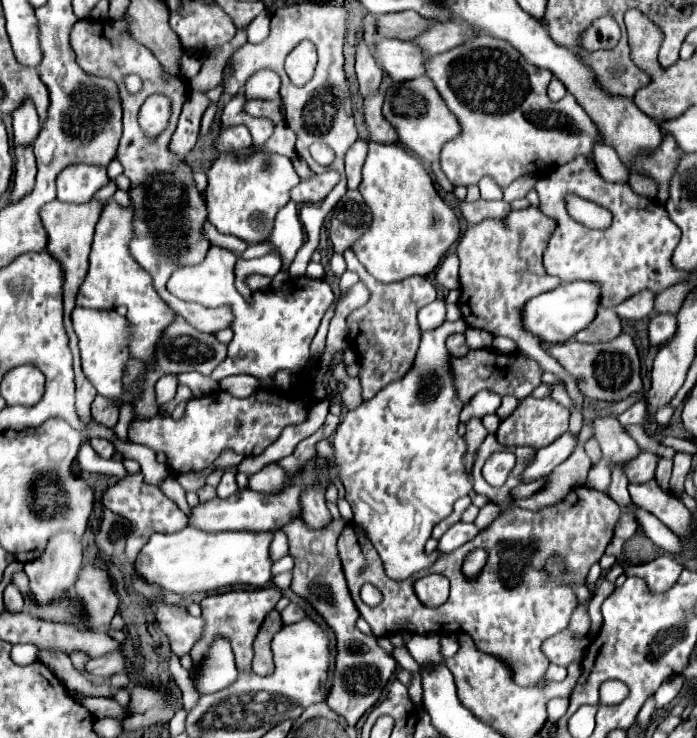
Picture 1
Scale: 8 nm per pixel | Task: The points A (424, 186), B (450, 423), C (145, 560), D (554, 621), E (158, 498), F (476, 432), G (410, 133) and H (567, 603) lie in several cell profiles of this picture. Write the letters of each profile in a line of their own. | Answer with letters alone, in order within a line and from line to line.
A
B
C
D H
E
F
G

